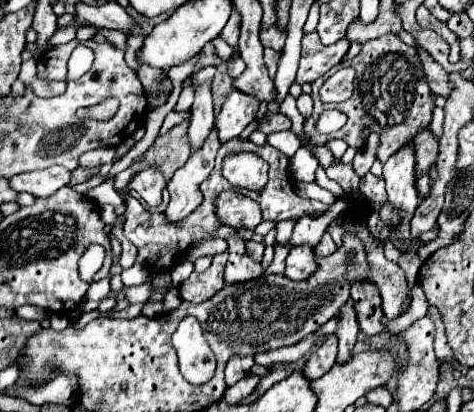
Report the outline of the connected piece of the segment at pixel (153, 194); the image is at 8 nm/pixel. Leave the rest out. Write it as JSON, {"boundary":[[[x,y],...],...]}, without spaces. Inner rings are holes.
{"boundary":[[[147,168],[131,178],[127,184],[129,190],[135,190],[151,208],[157,208],[161,204],[161,192],[165,188],[167,180],[159,168]]]}

